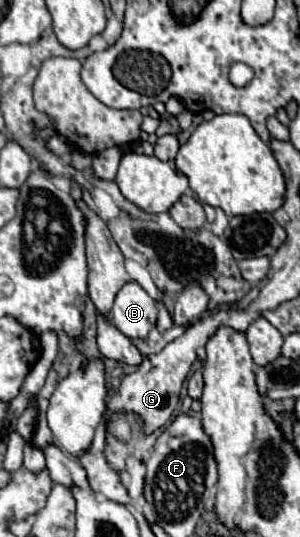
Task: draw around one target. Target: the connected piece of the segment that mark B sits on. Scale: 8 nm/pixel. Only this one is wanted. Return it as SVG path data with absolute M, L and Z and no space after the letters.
M133 281L125 283L115 297L111 309L113 325L129 339L147 337L155 327L157 305L155 301Z

